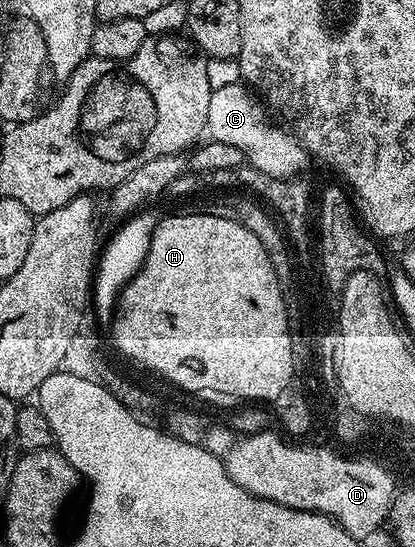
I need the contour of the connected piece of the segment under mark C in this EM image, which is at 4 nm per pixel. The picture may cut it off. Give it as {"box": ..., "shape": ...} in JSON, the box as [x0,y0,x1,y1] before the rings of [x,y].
{"box":[207,83,309,179],"shape":[[[242,83],[221,86],[214,89],[209,98],[207,132],[210,139],[229,142],[243,149],[246,163],[257,171],[275,179],[298,177],[307,168],[307,160],[309,161],[307,149],[286,127],[278,123],[270,124],[267,116],[269,117],[268,109],[256,99],[250,87]]]}

